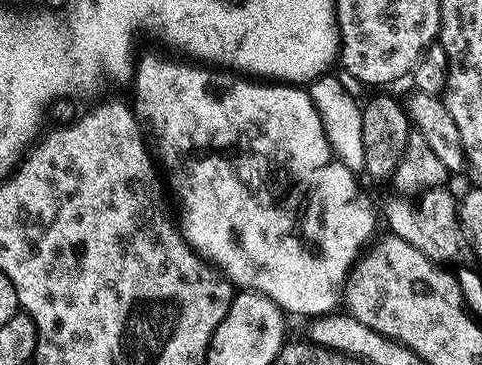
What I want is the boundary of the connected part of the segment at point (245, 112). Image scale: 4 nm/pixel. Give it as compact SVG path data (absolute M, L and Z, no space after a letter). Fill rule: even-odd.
M147 57L144 60L142 58L133 75L133 110L145 124L158 166L165 176L166 186L170 194L171 191L175 194L175 203L179 206L177 226L183 233L183 239L204 263L212 264L215 270L226 276L236 288L269 297L278 307L283 308L284 312L309 313L308 315L334 312L339 286L342 285L347 271L349 275L349 268L360 254L359 245L374 231L375 215L365 200L355 199L356 176L341 160L332 155L331 146L325 137L325 129L321 125L321 117L310 94L295 85L268 85L263 81L248 81L243 77L236 78L236 83L211 83L211 75L207 72L210 70L200 69L189 63L184 64L170 63L167 59L157 57Z

